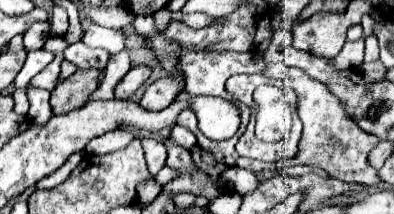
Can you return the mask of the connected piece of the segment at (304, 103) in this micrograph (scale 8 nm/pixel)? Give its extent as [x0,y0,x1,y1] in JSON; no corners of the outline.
[280,69,378,187]

